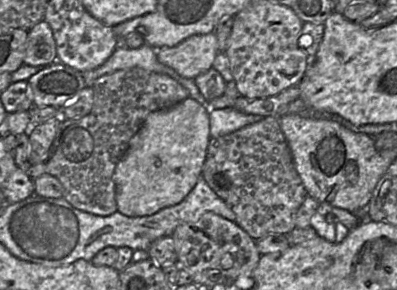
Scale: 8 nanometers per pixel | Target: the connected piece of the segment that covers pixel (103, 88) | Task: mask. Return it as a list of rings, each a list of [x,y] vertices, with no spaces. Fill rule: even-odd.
[[[142,68],[121,69],[121,70],[117,70],[110,74],[105,74],[96,79],[92,88],[94,91],[94,104],[93,104],[91,111],[87,115],[80,117],[80,118],[71,118],[71,119],[63,120],[60,123],[57,134],[56,134],[55,139],[51,145],[51,148],[49,150],[48,157],[46,158],[46,160],[44,160],[43,162],[40,162],[38,164],[30,165],[28,167],[26,173],[33,180],[45,173],[55,176],[61,182],[61,184],[64,188],[64,196],[63,197],[73,207],[75,207],[76,209],[79,209],[81,211],[94,214],[94,215],[109,216],[118,211],[117,203],[116,203],[115,183],[113,181],[115,167],[116,167],[118,161],[121,159],[121,157],[124,155],[124,153],[128,149],[129,143],[130,143],[132,137],[138,132],[138,130],[141,128],[142,124],[146,120],[147,116],[151,112],[161,110],[161,109],[167,109],[167,108],[170,108],[170,107],[176,105],[177,103],[179,103],[179,102],[183,101],[184,99],[186,99],[187,97],[189,97],[189,92],[185,87],[183,87],[179,82],[177,82],[170,76],[168,76],[166,74],[147,71]]]

